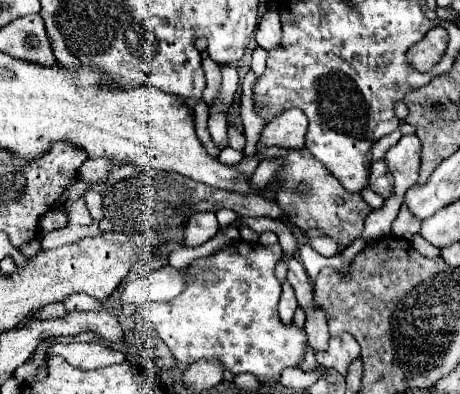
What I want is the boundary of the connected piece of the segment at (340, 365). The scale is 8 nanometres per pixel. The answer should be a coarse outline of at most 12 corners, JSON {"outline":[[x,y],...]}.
{"outline":[[352,336],[330,338],[320,366],[346,376],[350,362],[360,358],[360,346]]}

